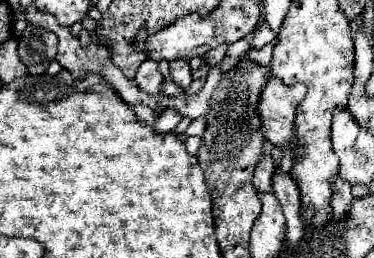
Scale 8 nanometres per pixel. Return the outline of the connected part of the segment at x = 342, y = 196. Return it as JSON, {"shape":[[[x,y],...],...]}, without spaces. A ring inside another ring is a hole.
{"shape":[[[337,176],[335,182],[333,182],[333,200],[331,200],[335,220],[347,218],[347,212],[351,212],[351,204],[353,204],[351,186]]]}

